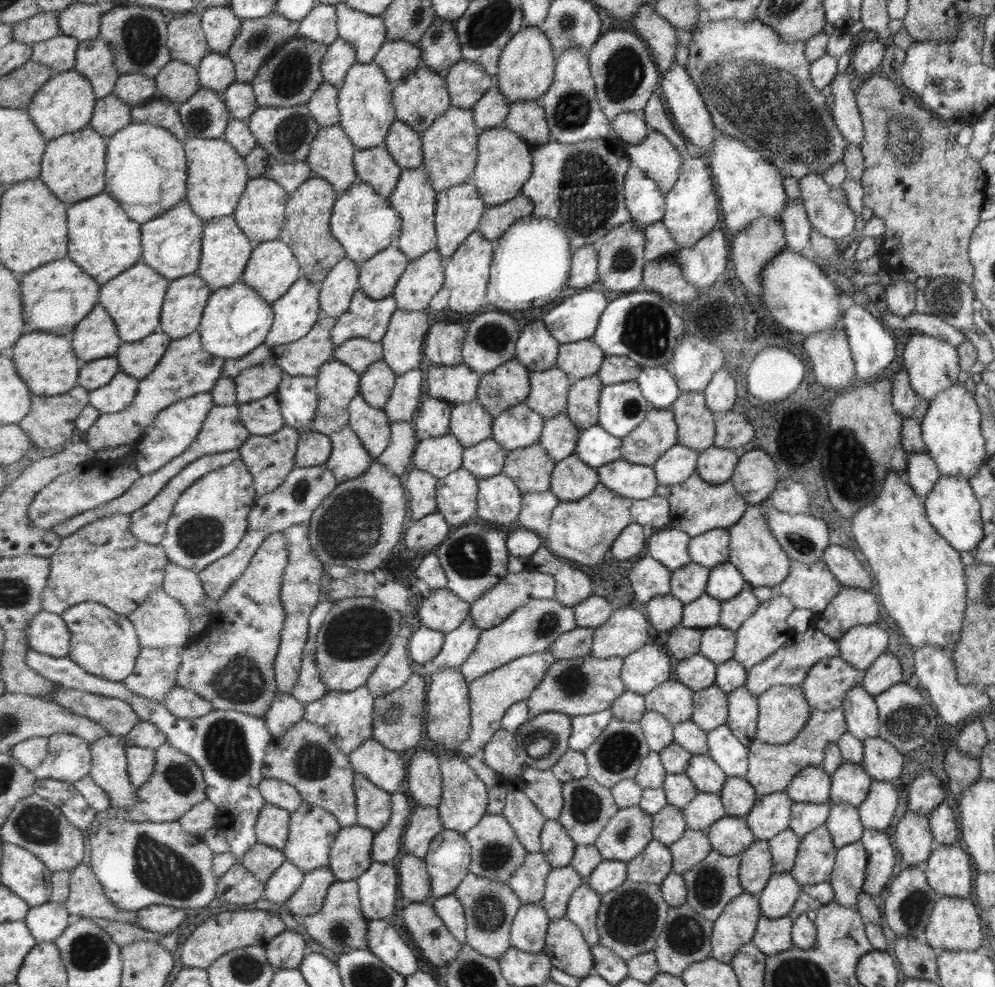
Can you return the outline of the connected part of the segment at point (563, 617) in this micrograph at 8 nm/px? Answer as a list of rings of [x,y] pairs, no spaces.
[[[557,598],[532,600],[529,604],[515,610],[514,614],[503,623],[482,631],[477,648],[461,668],[462,673],[466,675],[466,681],[471,683],[518,658],[550,650],[551,645],[561,634],[575,628],[578,628],[578,623],[575,619],[574,607],[563,606]]]

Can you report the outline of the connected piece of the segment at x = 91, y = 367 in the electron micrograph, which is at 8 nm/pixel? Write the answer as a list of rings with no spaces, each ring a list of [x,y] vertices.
[[[115,356],[84,362],[78,384],[90,391],[101,389],[102,386],[109,385],[119,371],[120,364]]]

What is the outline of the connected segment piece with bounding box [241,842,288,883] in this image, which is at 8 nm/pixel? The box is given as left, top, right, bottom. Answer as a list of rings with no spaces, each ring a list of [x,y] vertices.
[[[257,842],[241,863],[261,882],[266,883],[287,859],[283,850]]]

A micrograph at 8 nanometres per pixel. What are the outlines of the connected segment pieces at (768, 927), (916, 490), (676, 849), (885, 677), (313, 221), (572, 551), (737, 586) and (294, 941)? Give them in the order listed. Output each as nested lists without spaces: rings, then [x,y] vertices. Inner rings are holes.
[[[787,916],[779,918],[758,918],[757,928],[754,930],[754,945],[767,957],[789,950],[791,942],[792,920]]]
[[[926,451],[907,454],[906,471],[903,474],[904,481],[922,504],[925,496],[935,486],[939,475],[940,472],[933,459]]]
[[[688,828],[670,849],[674,855],[674,871],[683,875],[705,860],[711,846],[705,832]]]
[[[883,652],[864,670],[860,682],[863,690],[871,695],[881,694],[901,680],[901,667],[897,658]]]
[[[312,176],[290,195],[286,206],[286,221],[280,239],[290,243],[291,250],[294,250],[302,266],[303,277],[318,285],[326,280],[335,265],[347,258],[346,247],[334,237],[330,227],[338,197],[334,186],[326,178]]]
[[[600,482],[593,492],[579,501],[560,501],[552,515],[546,546],[560,558],[567,558],[582,568],[591,570],[593,566],[601,566],[623,530],[634,523],[633,507],[633,499],[611,491]]]
[[[729,562],[713,566],[706,582],[706,593],[720,602],[737,596],[747,586],[741,572]]]
[[[288,929],[275,937],[266,949],[267,959],[275,970],[299,969],[305,959],[305,948],[309,942],[300,933]]]

